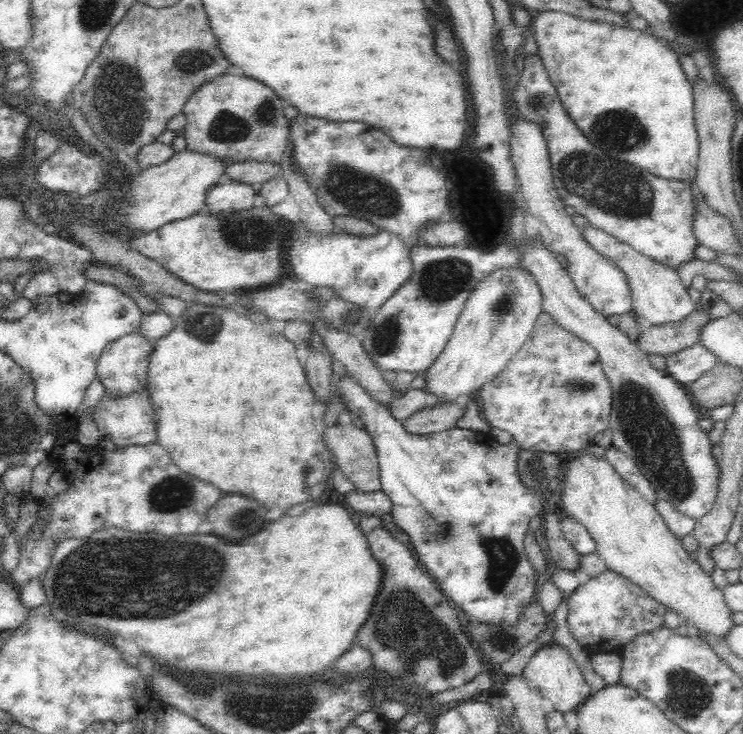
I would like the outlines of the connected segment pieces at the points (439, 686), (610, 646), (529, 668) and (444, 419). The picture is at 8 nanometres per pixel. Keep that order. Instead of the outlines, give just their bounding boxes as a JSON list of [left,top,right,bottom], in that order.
[[354,526,487,692],[567,567,666,654],[522,641,593,714],[403,401,464,434]]

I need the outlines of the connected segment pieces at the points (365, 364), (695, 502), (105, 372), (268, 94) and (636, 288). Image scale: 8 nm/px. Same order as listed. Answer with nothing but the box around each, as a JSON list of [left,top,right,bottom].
[[314,324,397,409],[507,208,720,520],[96,328,154,393],[181,71,290,162],[581,224,697,327]]

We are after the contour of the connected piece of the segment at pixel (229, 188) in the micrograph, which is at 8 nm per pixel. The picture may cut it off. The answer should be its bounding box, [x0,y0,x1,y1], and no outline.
[205,179,262,213]

